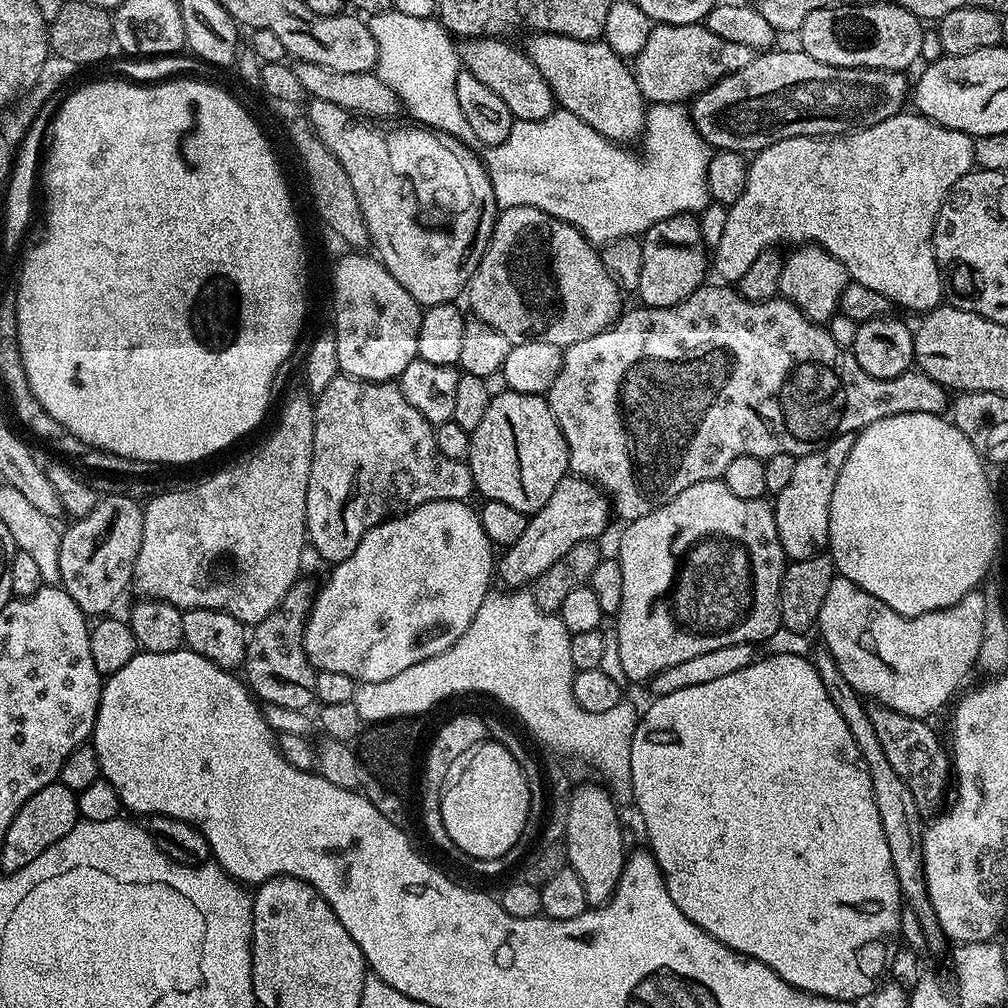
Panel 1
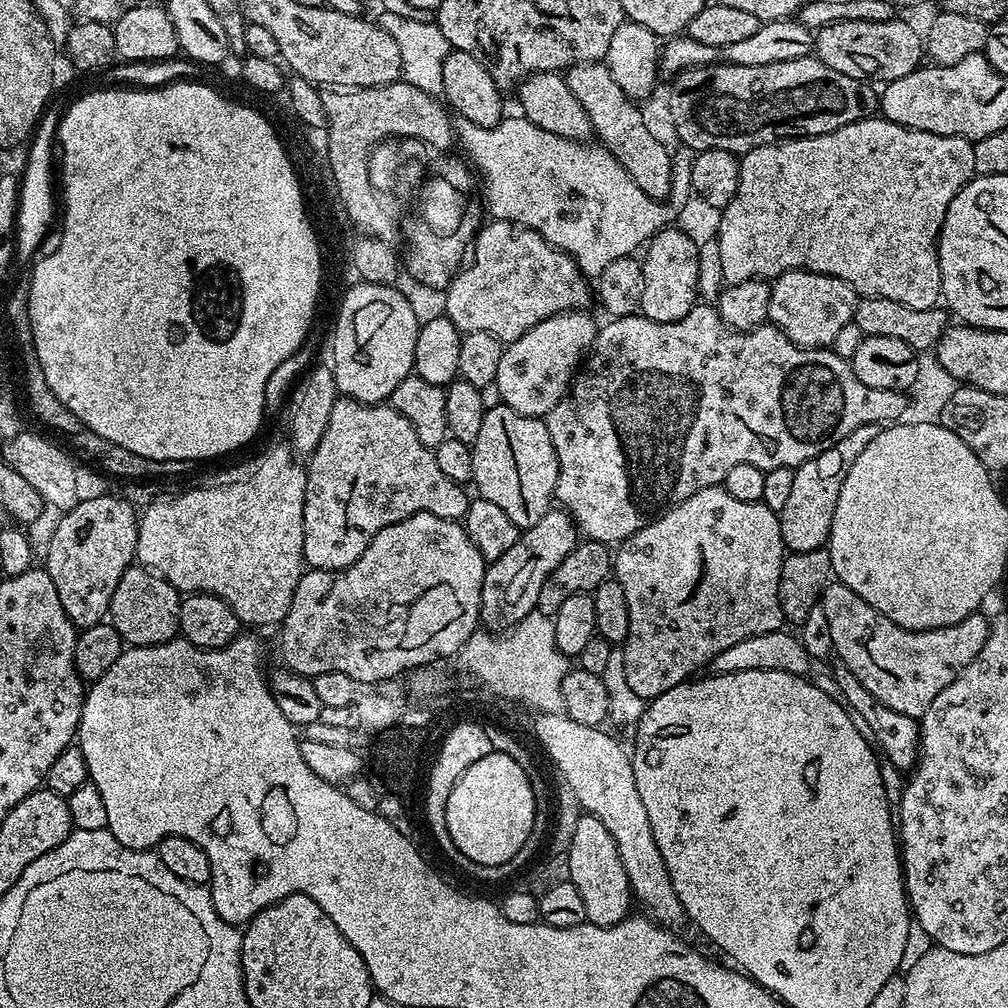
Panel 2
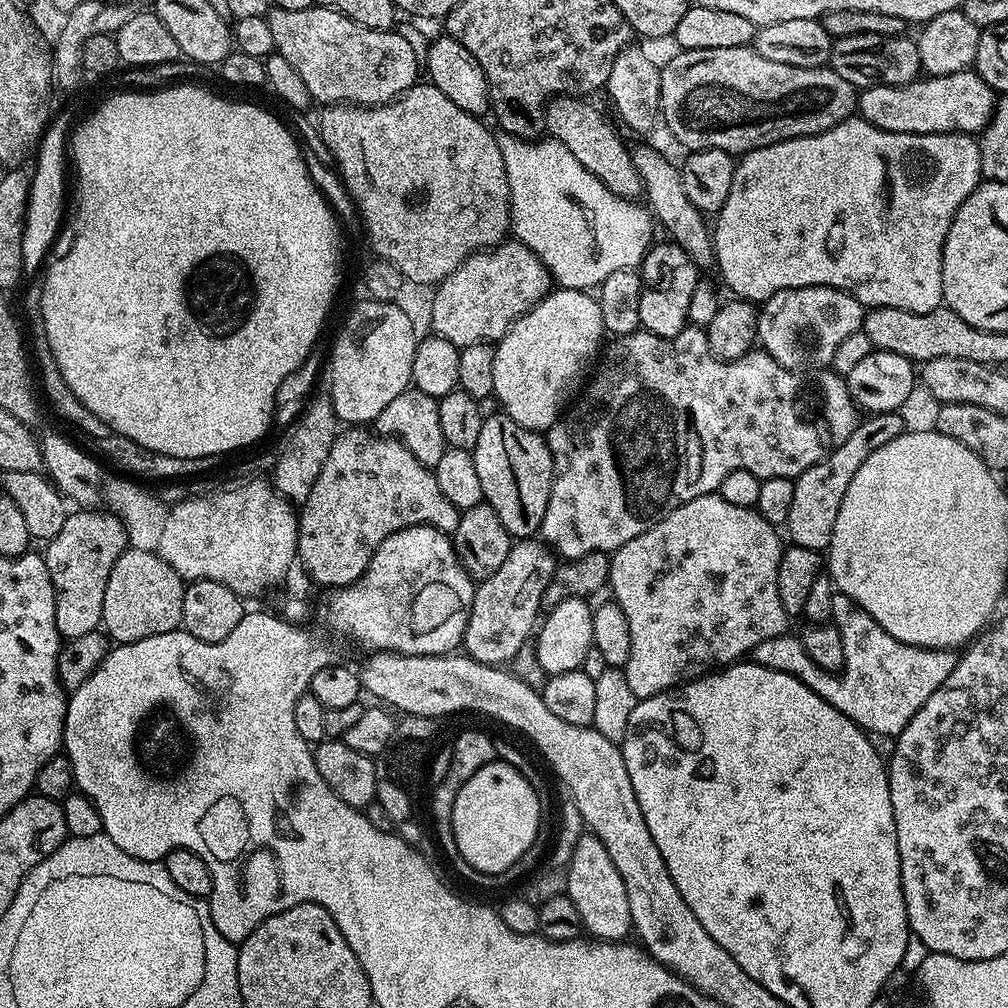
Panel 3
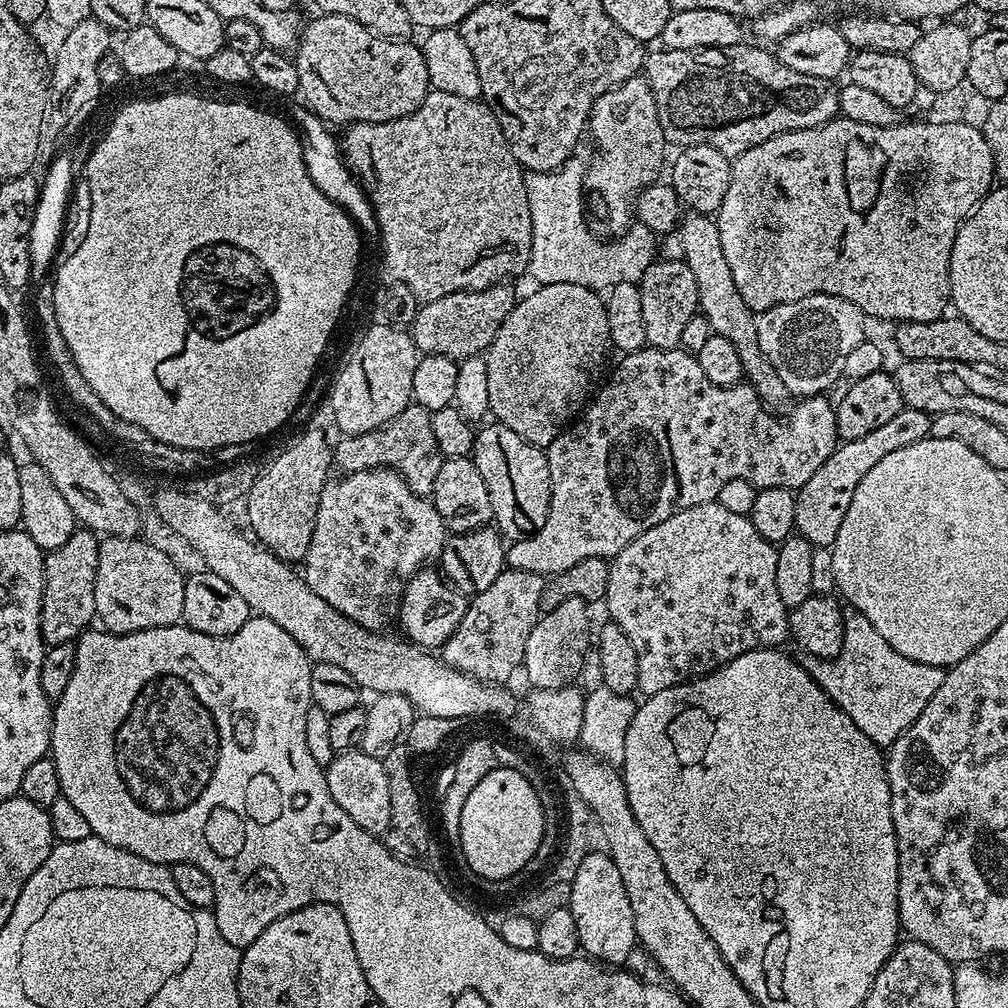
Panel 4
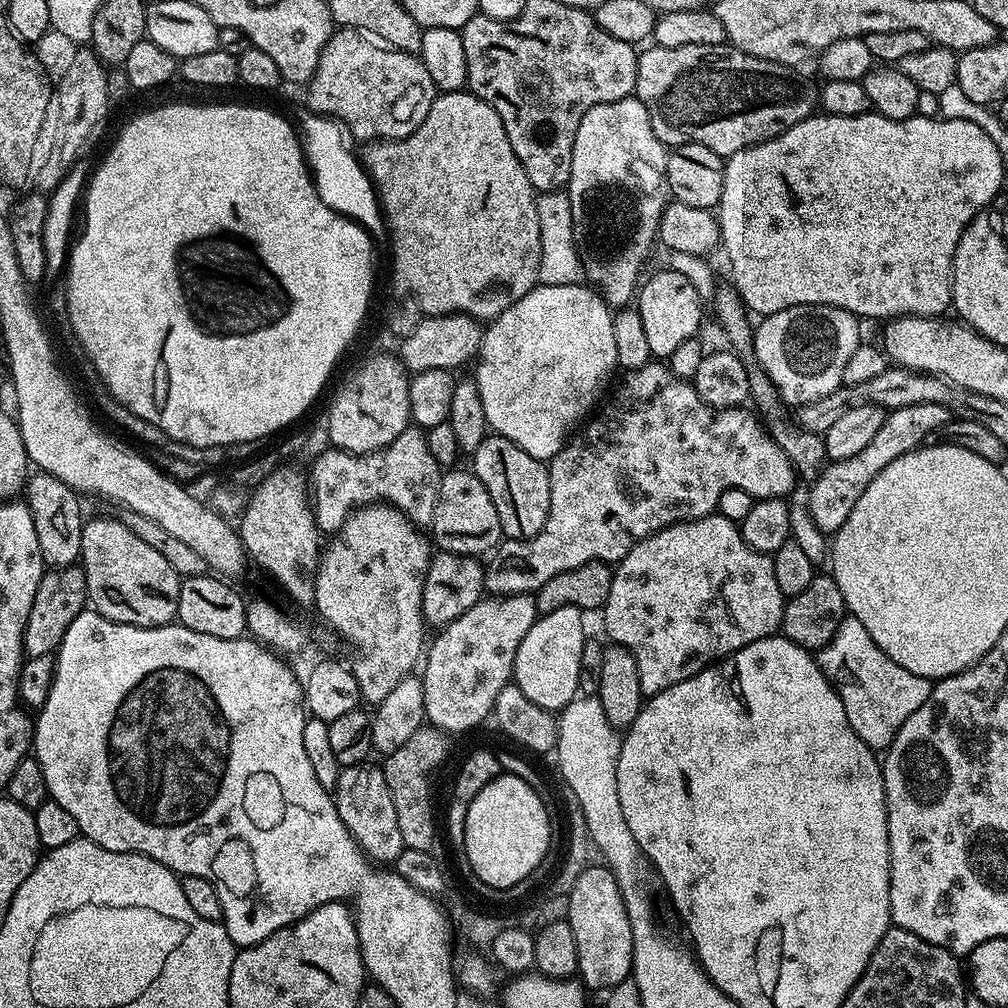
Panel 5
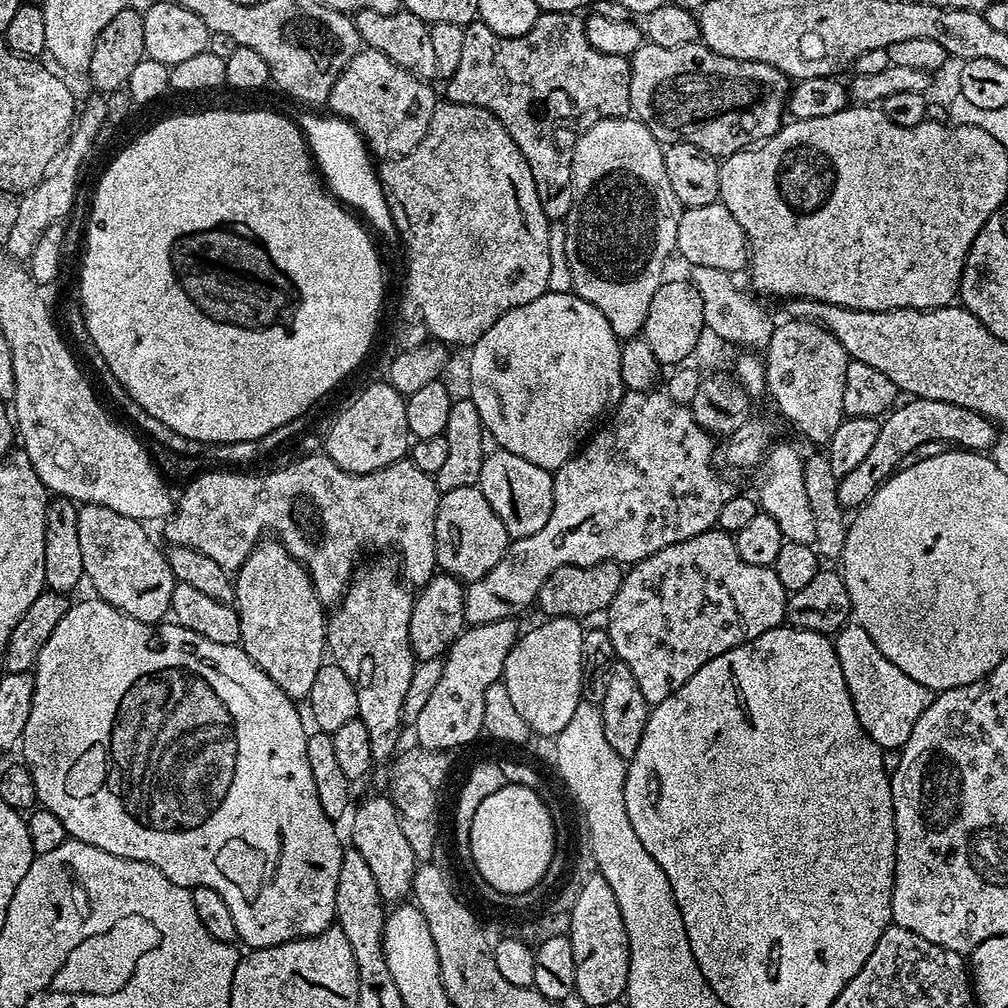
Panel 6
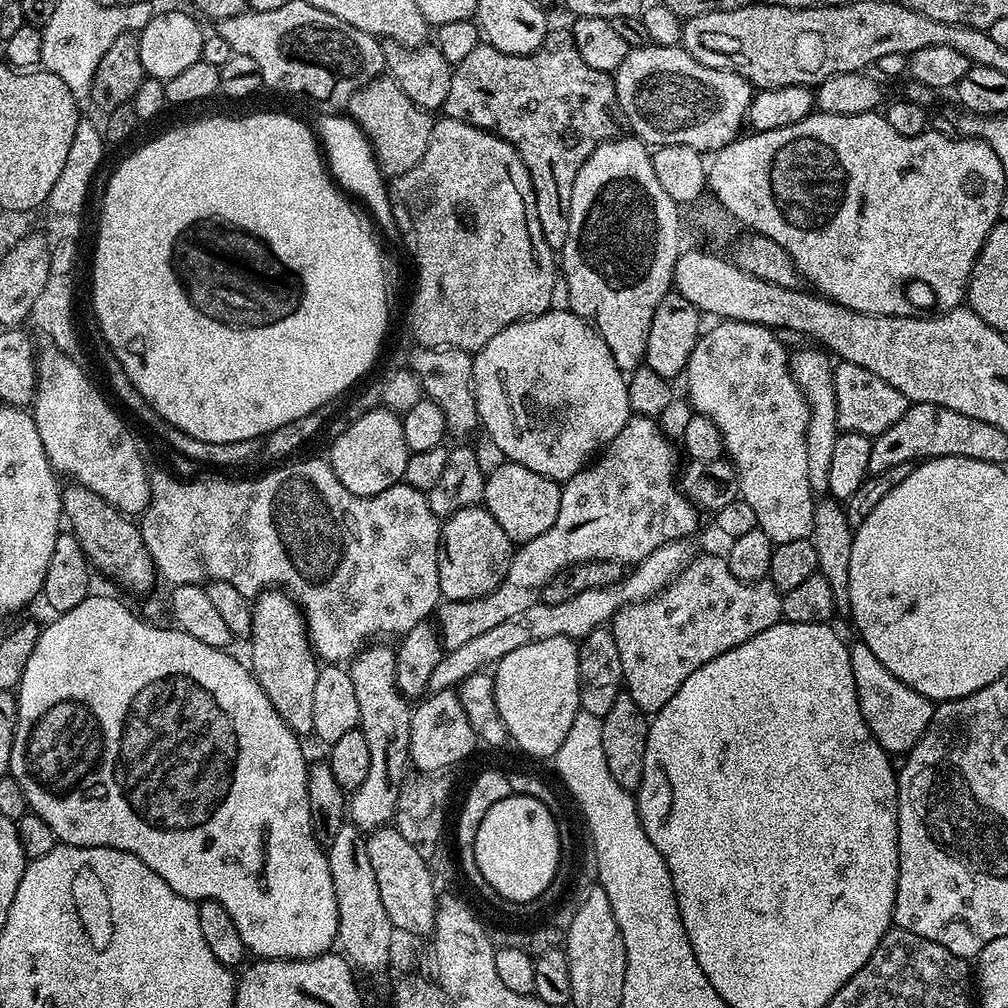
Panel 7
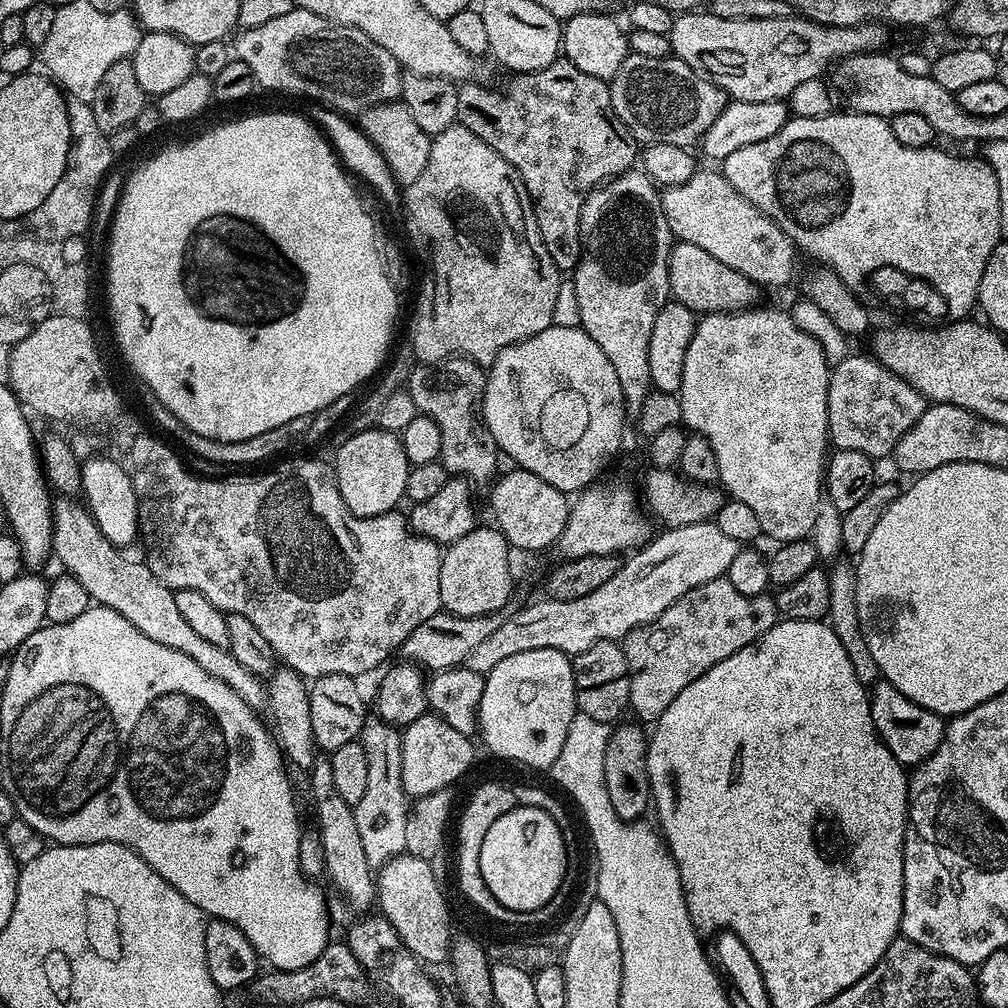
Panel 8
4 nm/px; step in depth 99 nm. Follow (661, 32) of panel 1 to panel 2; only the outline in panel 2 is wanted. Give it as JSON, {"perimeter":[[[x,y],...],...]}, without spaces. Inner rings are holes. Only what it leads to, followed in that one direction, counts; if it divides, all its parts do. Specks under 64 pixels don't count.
{"perimeter":[[[785,18],[761,23],[759,30],[751,38],[734,42],[734,46],[726,46],[721,49],[705,46],[703,42],[694,42],[694,38],[690,38],[686,34],[677,35],[663,45],[658,68],[661,73],[679,74],[688,68],[701,68],[703,64],[714,64],[719,60],[738,66],[766,66],[770,62],[786,62],[794,58],[811,56],[813,52],[813,29],[802,26],[799,19]]]}

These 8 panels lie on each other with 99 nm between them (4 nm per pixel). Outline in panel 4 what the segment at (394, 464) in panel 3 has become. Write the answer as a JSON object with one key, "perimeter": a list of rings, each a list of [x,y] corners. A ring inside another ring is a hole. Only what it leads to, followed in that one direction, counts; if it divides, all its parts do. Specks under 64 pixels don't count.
{"perimeter":[[[381,466],[378,468],[364,468],[360,472],[350,472],[350,473],[341,475],[339,478],[341,480],[335,480],[335,478],[329,479],[324,489],[322,490],[320,497],[318,498],[317,517],[314,518],[313,536],[310,538],[309,549],[306,550],[306,554],[302,561],[302,567],[304,567],[304,569],[302,568],[302,575],[304,577],[304,581],[306,581],[306,583],[308,583],[308,585],[310,586],[310,590],[314,590],[314,594],[318,594],[318,598],[322,598],[322,602],[326,602],[330,606],[334,606],[334,610],[338,610],[343,616],[345,616],[346,618],[350,618],[354,622],[358,622],[364,628],[370,628],[370,629],[376,630],[381,627],[379,625],[380,624],[380,603],[383,602],[384,595],[386,595],[388,592],[388,583],[391,582],[392,575],[394,575],[395,572],[404,572],[404,571],[405,571],[404,573],[411,574],[417,571],[417,569],[419,569],[421,565],[423,565],[425,562],[431,561],[431,560],[428,560],[431,558],[431,556],[433,559],[433,558],[439,557],[440,553],[443,552],[444,546],[446,543],[445,519],[443,518],[443,516],[440,516],[432,500],[429,499],[429,497],[418,495],[414,490],[410,490],[410,486],[407,484],[407,482],[405,482],[403,478],[401,478],[399,472],[397,472],[396,469],[394,468],[390,468],[387,466]]]}

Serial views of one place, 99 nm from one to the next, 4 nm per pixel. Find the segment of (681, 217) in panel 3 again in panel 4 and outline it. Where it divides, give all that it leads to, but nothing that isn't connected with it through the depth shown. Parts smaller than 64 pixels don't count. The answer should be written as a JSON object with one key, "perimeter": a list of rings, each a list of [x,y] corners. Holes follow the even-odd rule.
{"perimeter":[[[708,214],[685,215],[678,225],[679,236],[679,255],[684,264],[690,266],[690,274],[694,274],[699,313],[708,320],[715,335],[725,336],[736,343],[744,371],[743,379],[751,384],[765,405],[773,406],[772,404],[780,404],[784,399],[789,399],[788,387],[784,385],[782,378],[778,378],[778,370],[764,357],[758,346],[756,316],[746,306],[746,302],[742,302],[738,286],[734,286],[734,274],[730,274],[730,262],[726,262],[726,253],[722,250],[722,238],[718,234],[715,219]]]}

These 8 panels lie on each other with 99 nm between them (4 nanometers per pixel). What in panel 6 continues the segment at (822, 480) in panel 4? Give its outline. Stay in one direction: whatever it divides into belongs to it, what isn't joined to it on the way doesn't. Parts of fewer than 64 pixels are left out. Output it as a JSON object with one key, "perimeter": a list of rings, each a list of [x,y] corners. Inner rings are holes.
{"perimeter":[[[912,398],[907,402],[909,404],[901,403],[893,407],[883,417],[878,430],[878,439],[870,449],[870,454],[866,454],[865,460],[856,469],[850,470],[850,474],[839,477],[836,494],[844,510],[860,509],[875,494],[877,488],[903,465],[906,454],[910,454],[910,450],[916,449],[917,446],[922,446],[922,442],[941,440],[957,449],[981,454],[991,453],[997,444],[997,425],[984,416],[978,415],[974,410],[966,410],[950,402],[937,400]]]}

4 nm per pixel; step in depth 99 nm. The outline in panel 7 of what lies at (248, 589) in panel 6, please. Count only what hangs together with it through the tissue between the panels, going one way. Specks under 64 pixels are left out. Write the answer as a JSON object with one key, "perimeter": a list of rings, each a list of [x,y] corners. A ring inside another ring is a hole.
{"perimeter":[[[265,589],[253,601],[250,643],[250,670],[278,711],[297,735],[313,733],[314,689],[320,666],[311,648],[303,613],[288,593]]]}

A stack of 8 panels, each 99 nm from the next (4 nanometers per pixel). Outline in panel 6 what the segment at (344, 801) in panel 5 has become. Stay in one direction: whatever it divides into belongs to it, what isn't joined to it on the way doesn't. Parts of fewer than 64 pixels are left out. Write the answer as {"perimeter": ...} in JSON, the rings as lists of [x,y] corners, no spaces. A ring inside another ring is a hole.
{"perimeter":[[[384,794],[368,796],[360,805],[358,804],[355,805],[350,816],[350,821],[352,820],[351,847],[358,854],[362,854],[366,866],[370,866],[370,870],[374,874],[374,882],[378,882],[378,890],[385,901],[403,901],[411,893],[412,879],[416,873],[418,861],[414,851],[410,850],[405,835],[402,834],[398,810],[392,805],[389,797]]]}

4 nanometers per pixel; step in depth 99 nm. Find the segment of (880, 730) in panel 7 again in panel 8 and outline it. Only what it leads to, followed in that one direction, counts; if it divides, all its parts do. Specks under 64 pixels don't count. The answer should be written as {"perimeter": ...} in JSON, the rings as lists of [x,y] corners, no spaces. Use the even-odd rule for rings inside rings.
{"perimeter":[[[880,682],[871,689],[872,717],[876,732],[880,740],[898,758],[898,762],[905,766],[921,764],[944,740],[945,721],[938,714],[918,706],[918,702],[910,702],[906,694],[898,691],[894,685]]]}

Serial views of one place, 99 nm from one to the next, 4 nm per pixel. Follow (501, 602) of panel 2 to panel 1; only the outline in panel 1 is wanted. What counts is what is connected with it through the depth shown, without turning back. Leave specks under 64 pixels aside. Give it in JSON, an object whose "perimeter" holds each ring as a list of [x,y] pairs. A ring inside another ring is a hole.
{"perimeter":[[[565,475],[558,482],[554,494],[550,494],[546,506],[531,513],[526,530],[522,530],[522,538],[506,549],[501,560],[499,557],[499,583],[501,580],[509,584],[507,587],[512,590],[531,585],[532,581],[546,574],[546,570],[550,570],[550,566],[554,566],[562,554],[574,550],[578,542],[600,538],[608,524],[608,512],[610,516],[609,501],[596,485],[589,480],[581,480],[579,476]]]}

